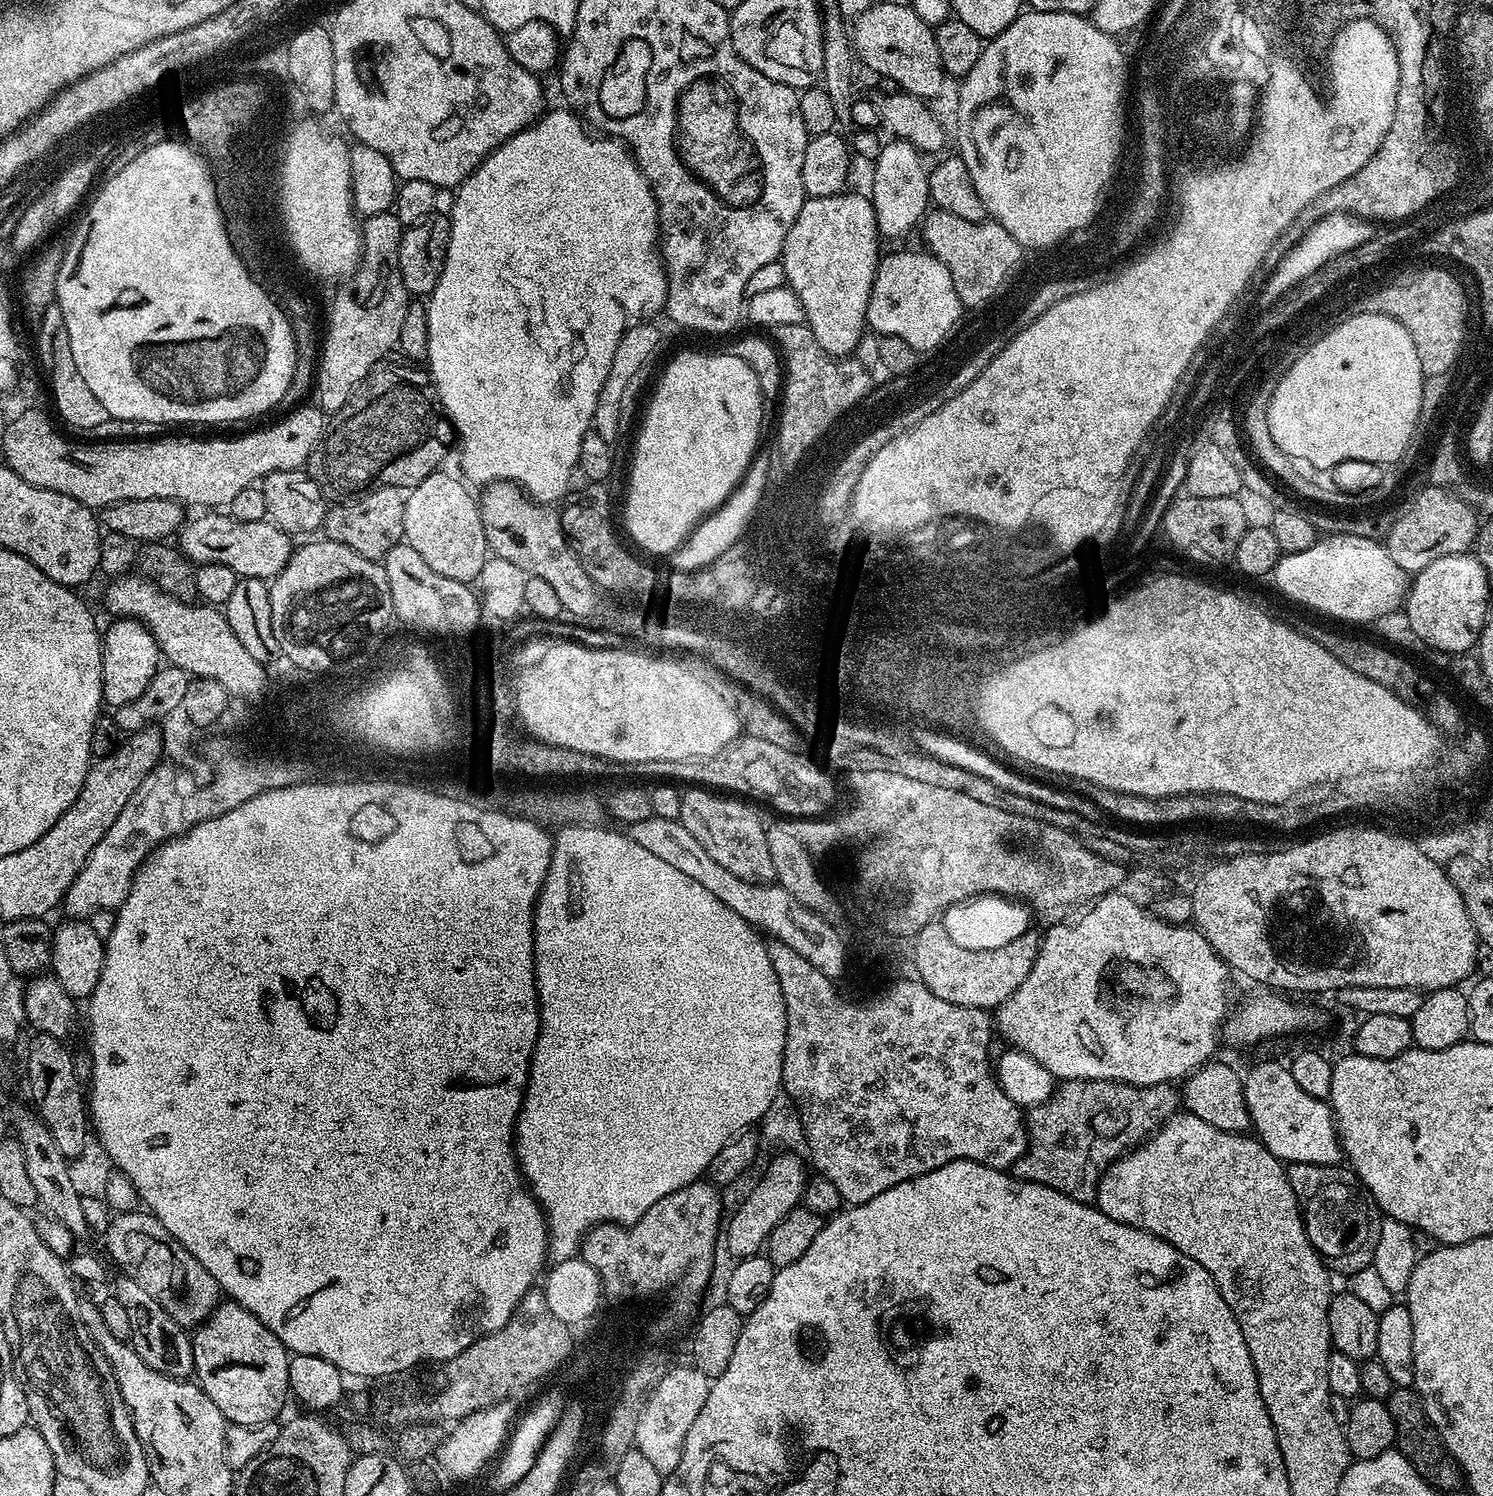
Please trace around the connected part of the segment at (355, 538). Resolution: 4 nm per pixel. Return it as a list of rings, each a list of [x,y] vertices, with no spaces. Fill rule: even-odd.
[[[376,488],[355,497],[354,502],[333,503],[324,516],[323,535],[342,546],[350,546],[362,558],[383,561],[384,555],[404,540],[404,497],[399,488]]]

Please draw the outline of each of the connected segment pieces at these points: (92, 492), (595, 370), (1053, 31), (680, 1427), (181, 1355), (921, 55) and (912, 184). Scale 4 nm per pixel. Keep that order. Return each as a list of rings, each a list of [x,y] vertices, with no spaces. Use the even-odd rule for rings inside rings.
[[[311,407],[298,409],[285,420],[280,420],[261,432],[236,436],[233,440],[187,440],[184,436],[164,434],[159,438],[116,439],[87,442],[88,444],[75,444],[74,441],[67,440],[48,421],[46,413],[25,410],[20,415],[11,417],[12,421],[4,432],[3,463],[30,486],[66,494],[93,510],[105,510],[112,504],[146,498],[174,499],[184,506],[201,504],[204,507],[201,509],[216,510],[219,509],[216,508],[219,504],[231,505],[241,490],[253,487],[272,471],[294,471],[303,469],[309,463],[326,425],[325,413],[319,407]]]
[[[545,111],[527,128],[502,141],[455,189],[444,265],[434,290],[426,297],[426,368],[443,415],[448,415],[453,426],[460,431],[459,471],[463,479],[472,486],[487,486],[495,480],[509,480],[511,484],[523,488],[536,503],[549,506],[566,496],[569,475],[578,467],[582,440],[588,432],[593,431],[592,419],[594,406],[598,406],[598,394],[602,394],[602,386],[606,386],[618,342],[622,342],[625,330],[630,327],[628,308],[632,312],[663,313],[668,303],[668,273],[664,271],[660,245],[660,214],[652,185],[625,145],[613,137],[593,134],[575,111],[567,111]]]
[[[1021,11],[1006,30],[1002,30],[997,36],[991,37],[982,50],[978,62],[974,62],[974,70],[966,74],[959,81],[960,101],[956,106],[964,110],[964,116],[956,120],[956,136],[960,139],[958,155],[965,162],[970,178],[973,179],[974,189],[978,198],[985,204],[985,210],[995,223],[1001,224],[1008,233],[1020,244],[1021,249],[1026,250],[1029,244],[1048,244],[1048,241],[1058,240],[1058,236],[1069,233],[1069,229],[1076,229],[1076,225],[1091,222],[1092,211],[1096,210],[1097,197],[1100,189],[1108,180],[1112,170],[1113,160],[1116,158],[1116,149],[1120,143],[1120,91],[1123,83],[1123,72],[1130,67],[1126,59],[1120,41],[1117,37],[1098,30],[1098,26],[1092,23],[1087,15],[1075,12],[1034,12]]]
[[[694,1366],[687,1367],[669,1367],[643,1407],[643,1413],[639,1415],[638,1430],[634,1435],[636,1449],[665,1478],[676,1469],[678,1462],[682,1462],[682,1446],[686,1446],[686,1433],[690,1431],[690,1426],[694,1426],[698,1414],[702,1414],[702,1406],[706,1406],[710,1387],[710,1377],[702,1374],[702,1370]]]
[[[121,1275],[119,1279],[120,1281],[114,1288],[114,1295],[118,1298],[118,1302],[122,1302],[126,1315],[130,1318],[130,1330],[132,1331],[130,1343],[132,1349],[138,1354],[138,1358],[142,1358],[146,1366],[159,1372],[165,1372],[176,1380],[191,1377],[194,1354],[189,1333],[181,1328],[154,1298],[150,1298],[150,1295],[142,1290],[138,1282],[125,1275]]]
[[[872,2],[867,9],[855,17],[850,28],[851,47],[855,55],[876,76],[895,78],[898,86],[910,95],[919,96],[925,102],[939,94],[946,73],[938,53],[938,42],[933,25],[922,22],[909,5],[893,2]]]
[[[892,138],[883,145],[880,156],[874,161],[872,176],[880,180],[880,192],[884,195],[884,204],[878,198],[872,200],[872,209],[876,214],[876,225],[881,237],[904,236],[912,227],[919,225],[925,219],[930,208],[928,195],[929,169],[920,159],[917,148],[904,139]],[[884,208],[884,212],[883,212]]]

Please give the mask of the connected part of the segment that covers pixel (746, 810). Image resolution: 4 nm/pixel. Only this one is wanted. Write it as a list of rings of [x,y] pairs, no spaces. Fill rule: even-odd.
[[[704,786],[689,787],[689,792],[685,791],[682,795],[682,810],[680,811],[679,821],[702,842],[702,850],[714,858],[714,862],[719,862],[730,870],[730,874],[735,874],[737,878],[742,878],[751,884],[771,884],[776,879],[774,863],[770,858],[770,845],[767,841],[767,827],[765,821],[760,821],[760,816],[751,808],[751,803],[745,802],[740,798],[729,798],[724,794],[717,794]]]

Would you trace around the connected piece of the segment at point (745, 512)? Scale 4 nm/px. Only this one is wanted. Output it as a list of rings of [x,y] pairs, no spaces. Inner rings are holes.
[[[761,447],[757,449],[752,461],[745,472],[744,479],[737,485],[735,491],[721,504],[711,515],[706,516],[695,530],[691,533],[683,546],[671,553],[670,561],[672,560],[675,571],[681,573],[692,573],[696,570],[705,569],[707,565],[715,561],[720,554],[724,554],[726,550],[735,543],[741,541],[742,535],[748,520],[755,517],[763,494],[766,490],[769,472],[770,472],[771,454],[769,447]]]

